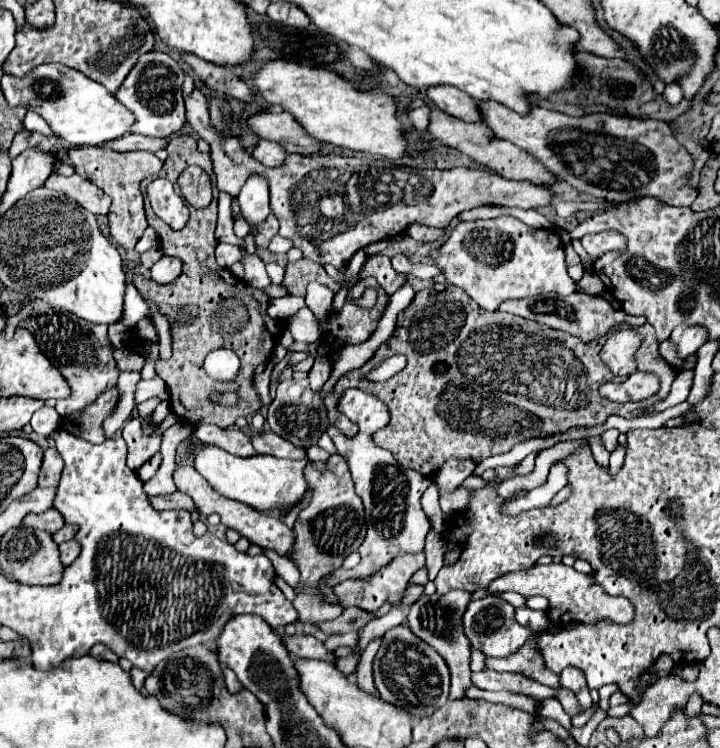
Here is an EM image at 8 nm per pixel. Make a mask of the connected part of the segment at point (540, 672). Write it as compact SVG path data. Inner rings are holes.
M536 635L530 637L530 641L520 649L520 653L510 655L510 659L494 659L488 657L486 659L486 669L494 669L494 671L512 671L512 673L522 673L528 679L534 679L542 685L560 689L560 677L556 673L550 673L544 669L542 659L538 657L538 649L536 649Z

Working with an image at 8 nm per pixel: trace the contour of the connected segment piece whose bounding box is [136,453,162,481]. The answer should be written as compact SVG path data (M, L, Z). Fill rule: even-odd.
M156 453L152 459L148 459L136 473L138 473L138 477L142 479L142 481L148 481L156 471L158 471L158 467L160 467L160 461L162 461L162 455L160 453Z

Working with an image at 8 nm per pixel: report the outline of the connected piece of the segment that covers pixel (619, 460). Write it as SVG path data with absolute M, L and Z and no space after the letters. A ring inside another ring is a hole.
M618 445L618 449L610 455L610 475L614 473L618 473L618 469L622 469L622 463L624 463L624 455L626 455L626 451L624 451L624 447L622 445Z

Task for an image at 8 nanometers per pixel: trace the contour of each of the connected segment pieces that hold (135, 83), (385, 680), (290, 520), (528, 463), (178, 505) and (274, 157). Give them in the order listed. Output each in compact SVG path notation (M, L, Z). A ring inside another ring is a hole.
M148 51L140 55L138 63L130 69L124 83L114 93L116 101L122 103L136 119L130 125L130 133L150 135L150 137L168 137L176 133L186 121L182 83L184 83L184 71L168 53Z
M398 625L382 637L382 645L374 657L374 683L380 699L404 709L412 719L430 717L448 699L450 673L446 663L430 645L418 639L408 625Z
M306 492L304 499L302 500L302 502L300 503L300 505L296 506L296 509L292 509L285 517L284 517L284 522L285 524L288 524L288 527L293 528L294 523L296 522L296 519L298 517L298 513L300 513L300 511L302 509L304 509L304 507L306 507L306 505L308 505L308 501L310 501L310 493Z
M534 451L530 455L526 456L526 458L521 461L515 468L514 471L517 475L526 475L533 471L535 465L535 459L538 456L540 451Z
M176 491L172 495L166 497L150 497L152 507L154 509L186 509L186 511L196 511L196 505L190 497L186 497L184 493Z
M262 139L262 141L258 141L258 145L254 147L252 157L254 157L256 161L260 161L262 165L266 165L266 167L278 167L278 165L282 165L282 161L286 159L286 151L284 151L276 141Z

